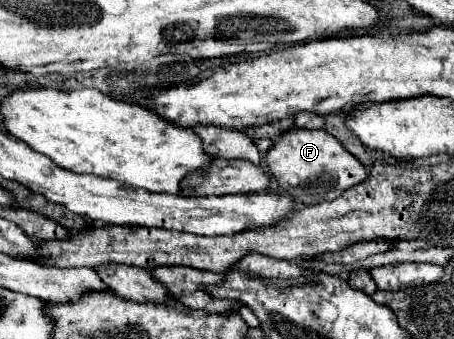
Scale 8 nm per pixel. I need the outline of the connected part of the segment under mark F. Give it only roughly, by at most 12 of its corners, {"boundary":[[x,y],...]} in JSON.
{"boundary":[[285,131],[265,155],[295,201],[317,205],[367,177],[327,131]]}

